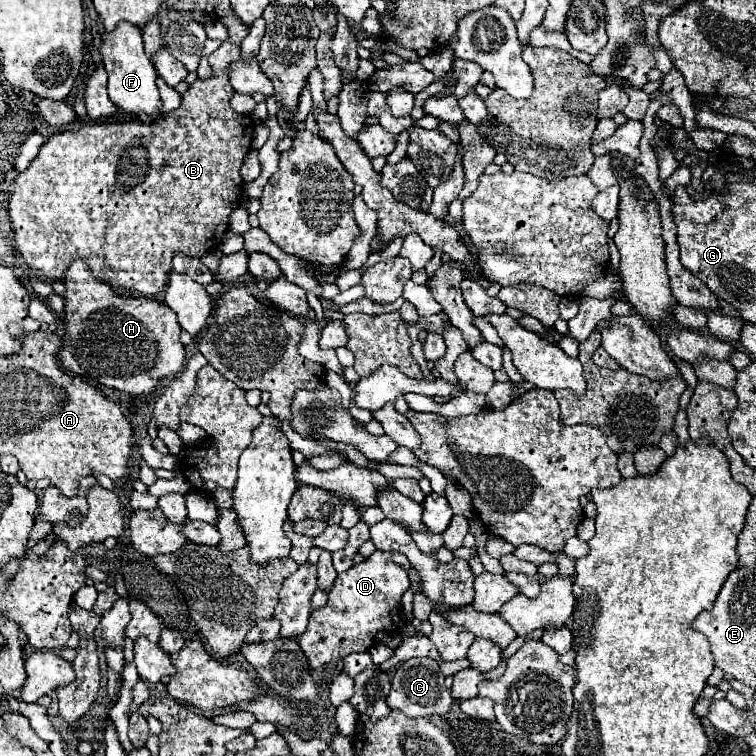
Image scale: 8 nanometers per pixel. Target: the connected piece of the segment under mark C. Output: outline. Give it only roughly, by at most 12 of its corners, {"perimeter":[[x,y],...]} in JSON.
{"perimeter":[[403,661],[387,697],[407,717],[445,715],[453,703],[437,661]]}

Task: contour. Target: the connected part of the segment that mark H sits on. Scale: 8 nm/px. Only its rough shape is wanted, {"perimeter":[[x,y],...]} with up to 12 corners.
{"perimeter":[[65,277],[65,369],[147,395],[185,365],[175,313]]}

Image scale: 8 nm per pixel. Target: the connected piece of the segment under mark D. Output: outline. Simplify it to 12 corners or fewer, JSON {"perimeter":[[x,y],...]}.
{"perimeter":[[375,551],[337,575],[299,647],[317,669],[401,635],[407,571]]}

